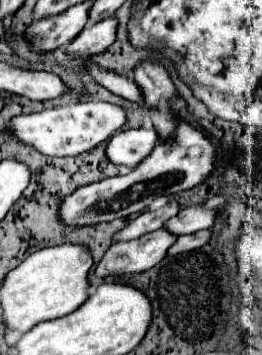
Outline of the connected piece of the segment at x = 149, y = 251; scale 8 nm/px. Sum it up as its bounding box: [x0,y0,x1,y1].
[94,229,176,277]

